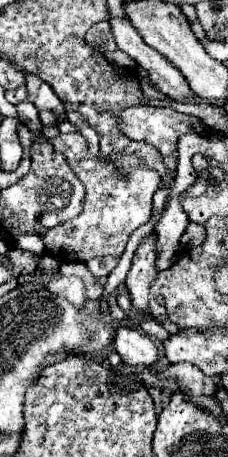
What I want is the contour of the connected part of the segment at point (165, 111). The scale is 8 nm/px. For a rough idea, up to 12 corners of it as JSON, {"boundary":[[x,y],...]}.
{"boundary":[[144,105],[118,111],[130,139],[168,157],[200,119],[172,107]]}

